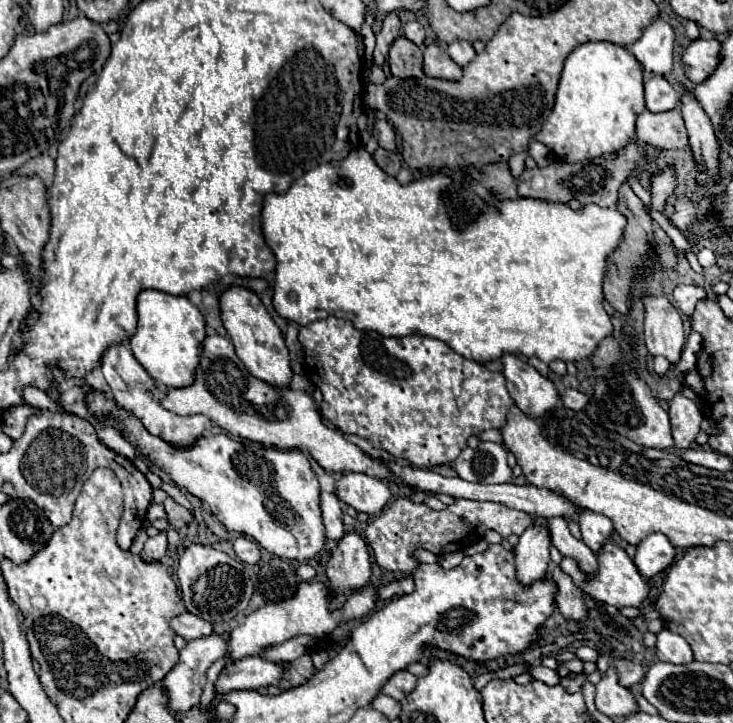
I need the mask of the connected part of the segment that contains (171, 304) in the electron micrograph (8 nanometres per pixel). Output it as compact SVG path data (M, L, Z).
M143 289L137 297L137 331L129 337L131 351L135 359L145 367L145 371L163 387L185 387L191 385L195 365L201 353L201 341L205 339L205 319L195 305L189 303L185 295L169 295L157 289Z

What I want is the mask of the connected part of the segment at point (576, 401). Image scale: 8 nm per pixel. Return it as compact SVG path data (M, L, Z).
M567 389L567 391L563 391L561 401L563 401L565 407L579 411L579 409L583 409L583 405L587 403L587 395L583 395L583 393L575 391L575 389Z

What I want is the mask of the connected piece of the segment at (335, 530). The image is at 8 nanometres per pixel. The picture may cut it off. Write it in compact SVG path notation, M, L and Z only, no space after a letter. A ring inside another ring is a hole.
M321 493L321 517L327 529L327 537L339 541L345 535L343 529L343 511L341 511L341 501L333 493Z

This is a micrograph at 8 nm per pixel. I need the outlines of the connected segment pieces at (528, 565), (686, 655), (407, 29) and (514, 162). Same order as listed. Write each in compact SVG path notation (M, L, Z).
M531 525L513 547L515 553L515 579L519 585L529 587L535 581L541 581L549 569L549 547L547 529Z
M663 629L657 635L657 657L659 661L681 665L681 663L693 661L693 651L689 649L689 643L681 635L671 633L669 629Z
M409 21L409 23L403 27L403 37L407 37L409 41L413 41L415 45L423 45L425 29L423 29L423 25L419 25L417 21Z
M525 151L517 155L514 155L513 157L510 158L509 165L511 168L511 174L513 179L517 179L524 171L525 169L524 162L527 156L528 151Z

